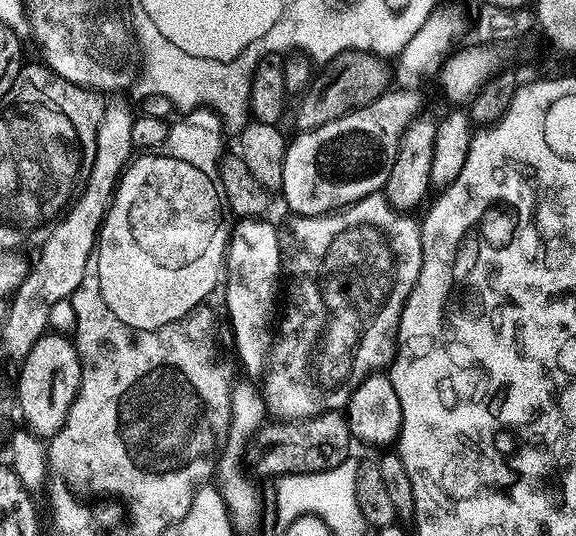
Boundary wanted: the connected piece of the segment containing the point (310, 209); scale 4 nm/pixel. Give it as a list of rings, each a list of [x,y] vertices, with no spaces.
[[[389,90],[370,102],[370,106],[362,106],[342,118],[334,118],[334,122],[326,122],[326,126],[300,132],[297,140],[293,139],[289,143],[282,170],[282,195],[288,203],[289,213],[297,216],[326,216],[329,212],[357,204],[362,198],[377,195],[390,178],[404,132],[421,115],[420,94],[416,90]]]

